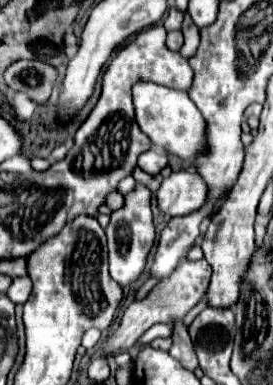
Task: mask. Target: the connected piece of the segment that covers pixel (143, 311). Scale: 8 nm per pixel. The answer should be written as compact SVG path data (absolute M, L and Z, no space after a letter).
M185 260L175 272L173 276L169 276L169 280L161 280L143 300L135 300L129 304L129 308L123 314L121 326L115 332L115 336L103 340L103 350L101 356L119 352L119 350L127 350L129 346L133 346L145 332L149 326L153 326L155 322L173 322L173 320L183 320L185 314L205 296L207 288L209 288L209 278L211 278L211 268L205 260L199 262L189 262Z

